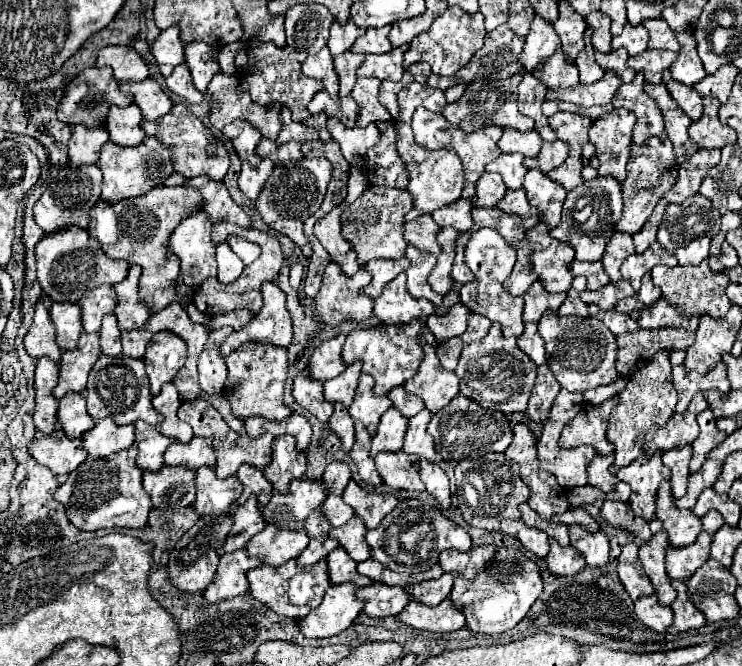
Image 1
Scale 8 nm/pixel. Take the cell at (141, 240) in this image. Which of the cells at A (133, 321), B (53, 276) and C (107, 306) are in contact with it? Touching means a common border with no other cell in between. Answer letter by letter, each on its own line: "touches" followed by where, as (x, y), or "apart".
A: touches (138, 287)
B: touches (103, 250)
C: apart

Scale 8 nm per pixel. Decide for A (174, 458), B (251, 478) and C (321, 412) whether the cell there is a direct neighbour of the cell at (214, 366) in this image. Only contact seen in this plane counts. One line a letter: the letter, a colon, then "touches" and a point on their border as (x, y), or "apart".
A: apart
B: apart
C: apart

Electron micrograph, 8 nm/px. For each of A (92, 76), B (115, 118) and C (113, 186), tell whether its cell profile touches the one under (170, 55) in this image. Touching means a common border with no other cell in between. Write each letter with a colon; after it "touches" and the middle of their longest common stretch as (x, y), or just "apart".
A: apart
B: apart
C: apart

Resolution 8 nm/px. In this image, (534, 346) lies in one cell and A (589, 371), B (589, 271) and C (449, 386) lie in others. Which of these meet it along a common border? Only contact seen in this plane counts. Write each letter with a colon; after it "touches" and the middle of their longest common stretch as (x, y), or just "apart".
A: touches (543, 342)
B: apart
C: apart

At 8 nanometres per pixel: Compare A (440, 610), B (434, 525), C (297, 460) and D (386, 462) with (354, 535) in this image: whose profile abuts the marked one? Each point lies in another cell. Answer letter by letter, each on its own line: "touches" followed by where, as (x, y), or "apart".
A: apart
B: touches (367, 543)
C: apart
D: apart

